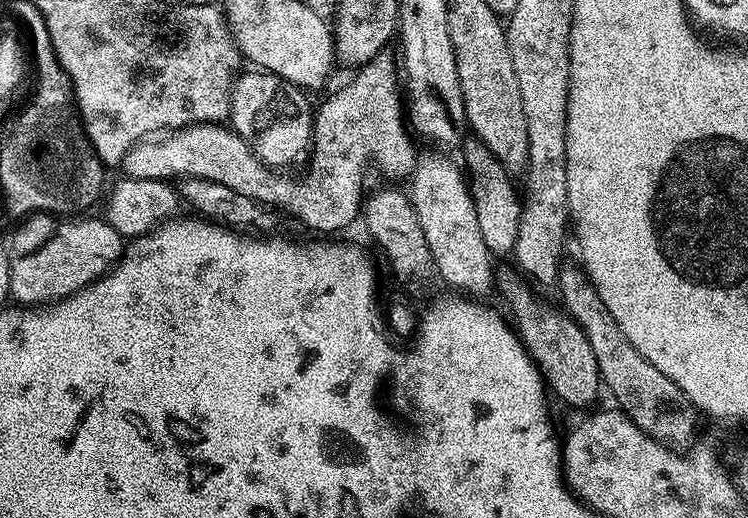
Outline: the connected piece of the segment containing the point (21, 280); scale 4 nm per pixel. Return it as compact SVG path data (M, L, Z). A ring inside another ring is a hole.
M37 212L27 219L21 219L18 226L20 229L13 234L12 244L8 248L8 265L12 271L10 296L20 306L47 306L74 295L112 271L126 247L125 237L120 236L118 230L108 224L107 219L95 220L92 214L84 214L79 218L61 218L48 212Z

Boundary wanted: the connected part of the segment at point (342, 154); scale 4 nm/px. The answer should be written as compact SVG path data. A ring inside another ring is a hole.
M381 54L357 72L360 73L341 92L334 93L315 109L310 149L312 165L301 180L288 176L292 174L287 171L273 170L263 164L252 147L223 123L191 124L189 128L177 128L159 138L141 140L126 154L123 175L169 182L182 176L210 178L210 182L222 182L222 186L230 186L230 190L238 190L238 194L246 194L246 198L259 204L297 216L316 231L313 233L339 233L336 232L339 228L354 223L361 215L366 197L364 175L371 164L377 164L381 174L392 179L389 181L407 181L416 168L418 155L405 120L405 105L404 108L400 105L402 84L398 79L397 61L395 64L388 54Z

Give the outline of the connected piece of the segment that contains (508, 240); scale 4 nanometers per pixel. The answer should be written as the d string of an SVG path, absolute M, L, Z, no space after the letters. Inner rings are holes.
M473 142L468 148L467 175L470 177L470 191L478 214L479 229L483 241L493 257L500 258L515 249L518 226L520 225L522 202L512 185L513 177L507 168L480 142Z

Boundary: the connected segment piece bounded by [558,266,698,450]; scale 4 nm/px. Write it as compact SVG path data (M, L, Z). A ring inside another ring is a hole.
M561 267L558 289L563 307L567 309L573 320L580 324L590 342L590 350L594 350L594 358L598 358L600 379L610 391L616 395L615 403L639 428L659 444L666 444L670 448L684 450L693 443L692 435L696 432L696 416L698 409L692 405L690 398L658 366L650 366L630 342L626 342L624 335L618 330L618 322L614 322L614 314L606 310L606 302L598 298L598 290L590 282L588 273L583 267Z

